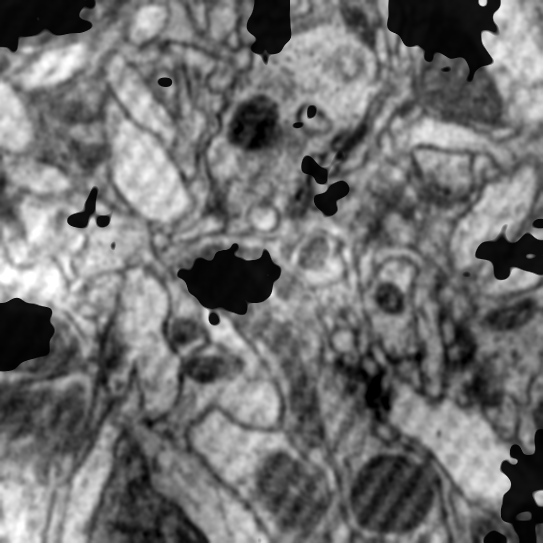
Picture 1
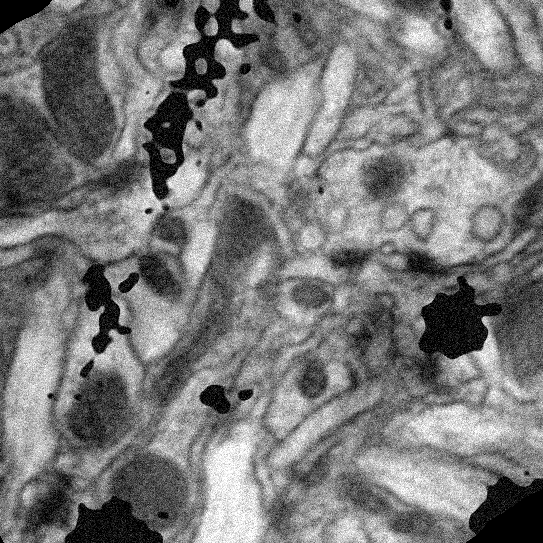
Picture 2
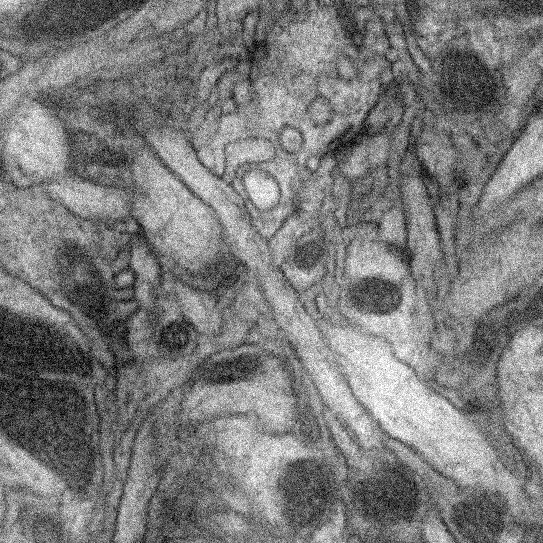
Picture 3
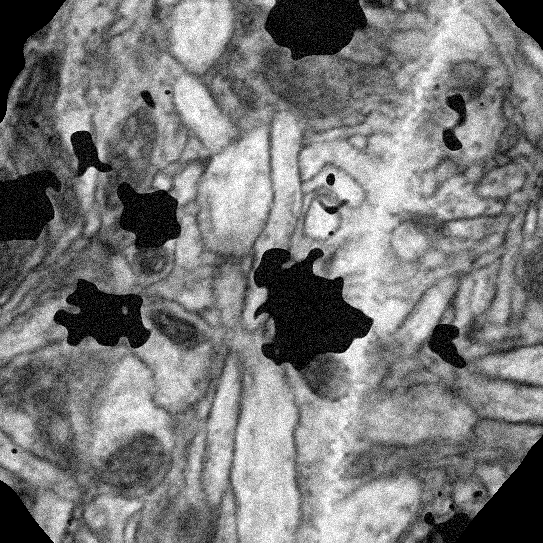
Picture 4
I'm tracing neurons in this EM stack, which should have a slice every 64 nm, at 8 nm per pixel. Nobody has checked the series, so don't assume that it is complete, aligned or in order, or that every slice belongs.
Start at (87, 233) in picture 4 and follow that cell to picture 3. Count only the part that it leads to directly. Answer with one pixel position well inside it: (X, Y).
(101, 348)

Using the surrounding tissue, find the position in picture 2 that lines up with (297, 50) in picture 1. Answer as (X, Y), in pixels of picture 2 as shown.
(471, 172)

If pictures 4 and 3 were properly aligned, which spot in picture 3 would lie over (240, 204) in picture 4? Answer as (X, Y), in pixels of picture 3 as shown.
(194, 237)

